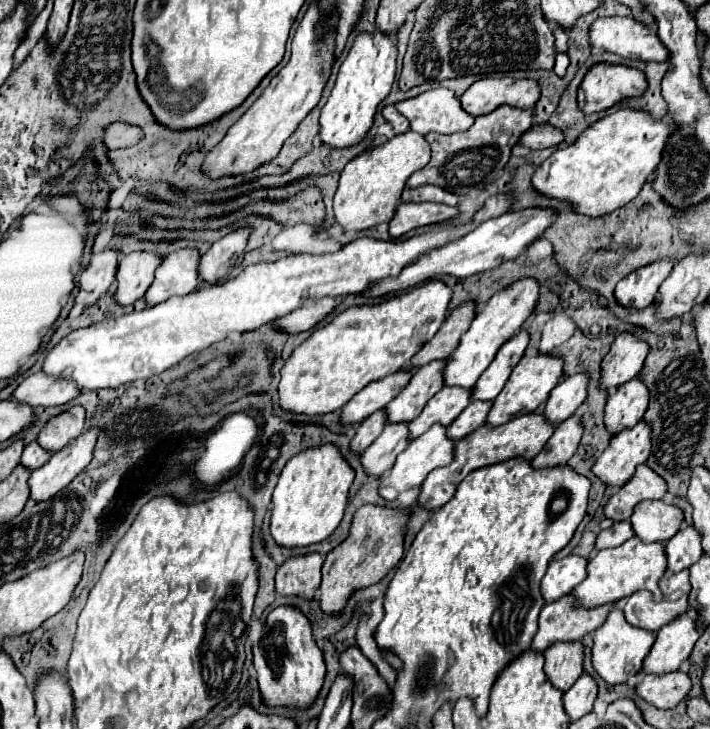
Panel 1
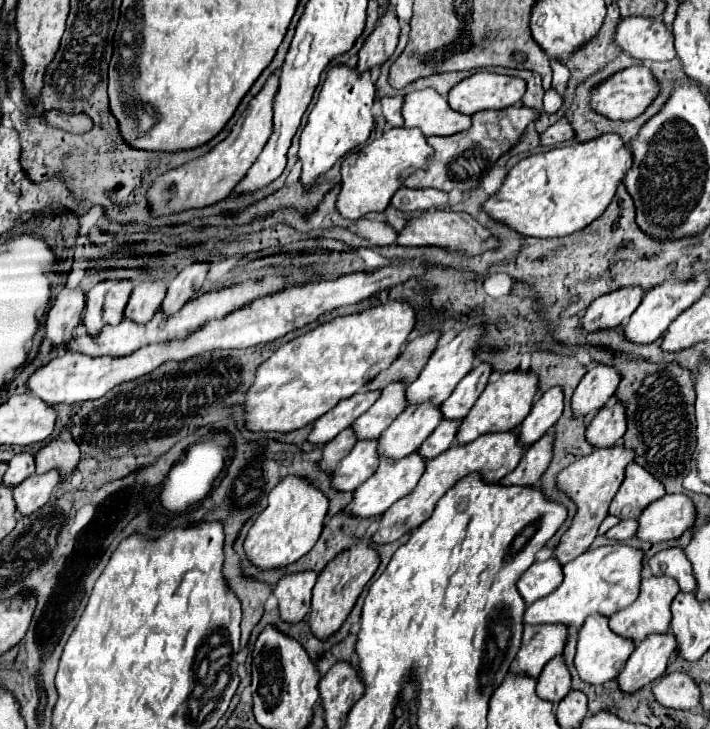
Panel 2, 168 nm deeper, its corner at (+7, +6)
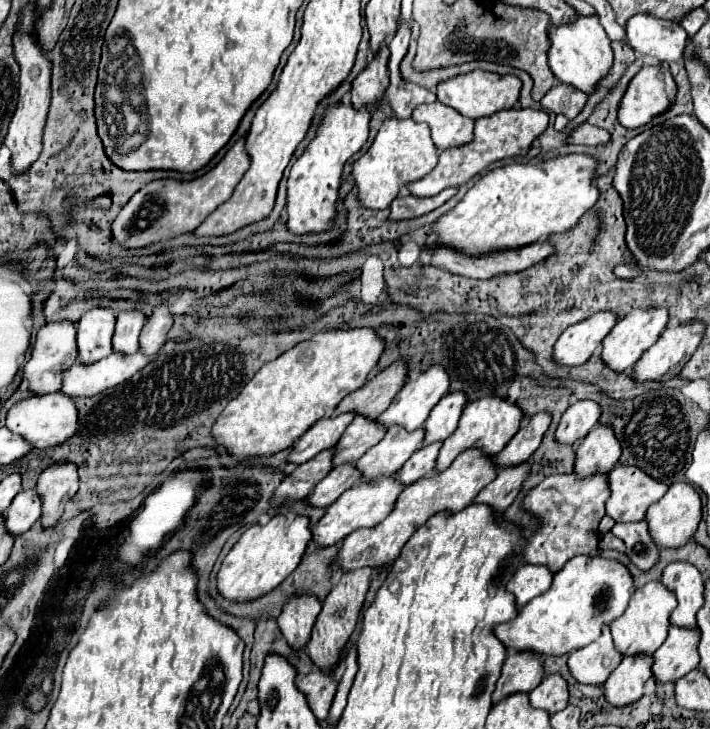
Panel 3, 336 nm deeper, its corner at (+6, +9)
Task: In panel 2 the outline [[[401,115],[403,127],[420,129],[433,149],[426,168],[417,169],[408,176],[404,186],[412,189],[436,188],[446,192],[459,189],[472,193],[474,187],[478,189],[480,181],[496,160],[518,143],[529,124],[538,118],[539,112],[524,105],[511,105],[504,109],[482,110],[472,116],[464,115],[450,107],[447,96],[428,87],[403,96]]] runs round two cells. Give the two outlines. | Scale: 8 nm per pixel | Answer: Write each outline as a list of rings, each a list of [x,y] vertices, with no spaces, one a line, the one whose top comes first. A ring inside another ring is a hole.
[[[433,87],[403,96],[401,115],[403,127],[418,128],[425,137],[449,136],[471,126],[471,116],[454,111],[447,96],[440,95]]]
[[[524,105],[482,110],[471,116],[469,129],[449,136],[425,137],[433,149],[433,155],[429,157],[426,168],[417,169],[413,175],[406,178],[404,186],[412,189],[436,188],[446,192],[452,189],[474,192],[474,187],[478,189],[480,181],[492,169],[496,160],[518,143],[526,128],[535,122],[538,116],[536,109]]]

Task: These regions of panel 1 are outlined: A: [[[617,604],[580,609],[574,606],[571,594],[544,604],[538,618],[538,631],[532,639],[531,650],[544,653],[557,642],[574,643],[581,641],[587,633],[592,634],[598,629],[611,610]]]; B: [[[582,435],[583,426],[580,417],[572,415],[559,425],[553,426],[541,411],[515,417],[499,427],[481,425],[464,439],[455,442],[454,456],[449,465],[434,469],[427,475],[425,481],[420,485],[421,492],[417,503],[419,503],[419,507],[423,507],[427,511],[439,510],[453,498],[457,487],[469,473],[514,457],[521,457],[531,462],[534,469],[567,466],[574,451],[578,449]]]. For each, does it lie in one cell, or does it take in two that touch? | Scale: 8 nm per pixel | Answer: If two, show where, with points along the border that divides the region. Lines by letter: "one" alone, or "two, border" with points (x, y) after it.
A: one
B: two, border (555, 426), (545, 444), (531, 461)

